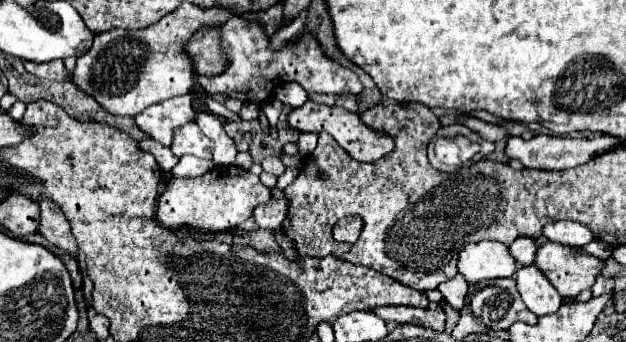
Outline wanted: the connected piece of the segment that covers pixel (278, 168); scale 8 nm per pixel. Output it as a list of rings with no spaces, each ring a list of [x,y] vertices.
[[[269,156],[269,158],[265,158],[265,160],[261,162],[261,166],[263,166],[265,172],[275,174],[275,176],[281,176],[281,174],[285,172],[285,164],[281,162],[279,156]]]

